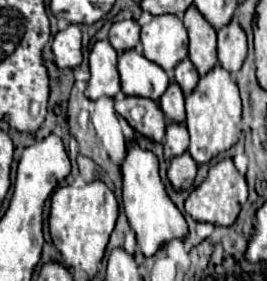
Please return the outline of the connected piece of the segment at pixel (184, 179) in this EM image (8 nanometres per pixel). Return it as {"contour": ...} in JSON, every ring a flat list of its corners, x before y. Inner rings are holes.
{"contour":[[183,153,179,157,171,159,171,165,167,169,167,177,175,191,185,191,193,185,197,173,197,163,191,159,189,153]]}

